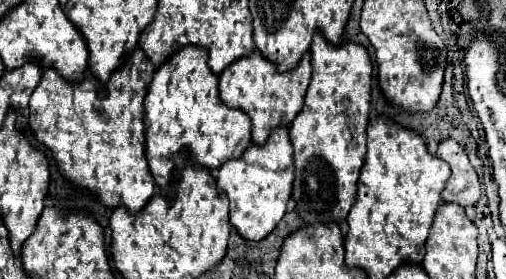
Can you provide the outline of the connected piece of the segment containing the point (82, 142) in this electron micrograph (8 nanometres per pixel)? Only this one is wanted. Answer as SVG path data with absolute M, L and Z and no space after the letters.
M135 49L131 53L131 57L127 59L127 63L117 69L109 83L107 83L107 95L101 99L97 97L99 93L99 83L97 79L93 79L93 75L87 71L85 79L77 85L67 83L63 77L57 75L57 71L43 71L41 83L39 87L33 91L31 101L29 101L29 129L33 131L37 143L45 145L51 155L53 161L59 169L59 173L65 177L67 183L71 183L73 187L85 189L89 191L101 205L109 207L109 209L117 209L117 207L125 207L131 215L139 213L143 209L143 205L153 197L155 193L155 181L149 173L147 161L145 161L145 127L143 127L143 99L147 93L147 87L153 79L155 73L155 65L143 55L141 49Z

